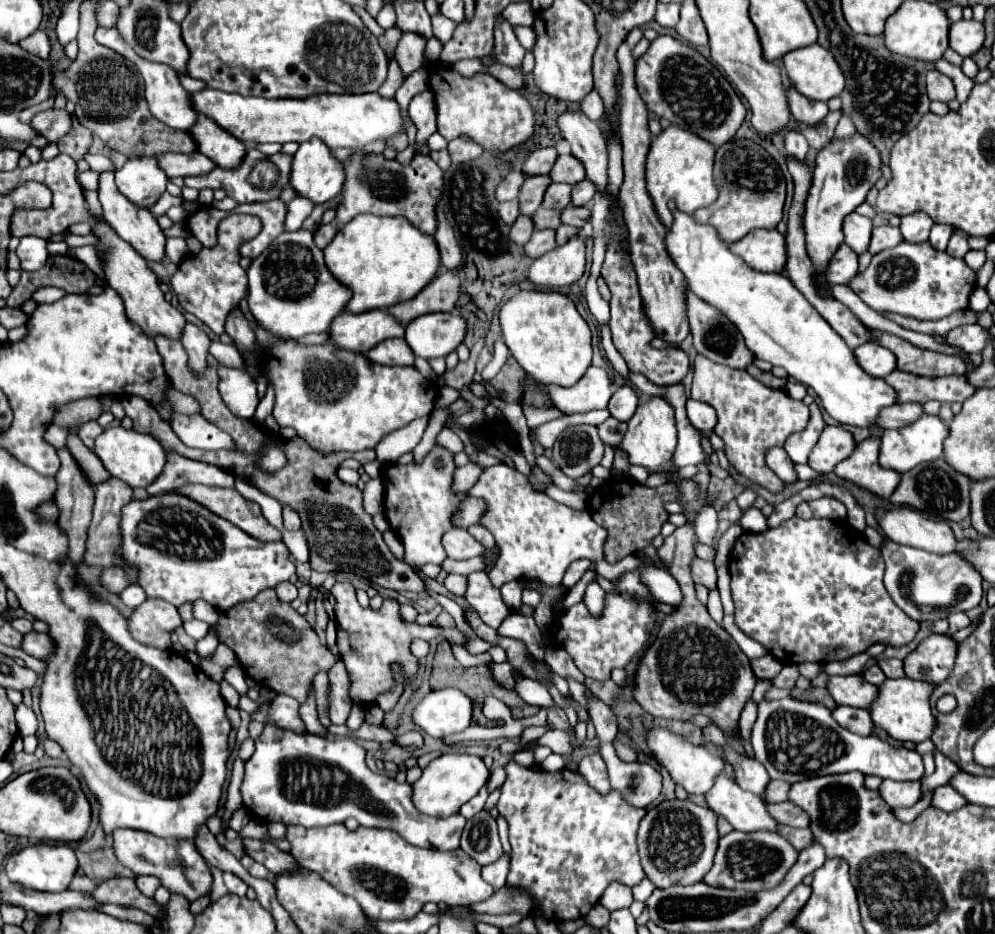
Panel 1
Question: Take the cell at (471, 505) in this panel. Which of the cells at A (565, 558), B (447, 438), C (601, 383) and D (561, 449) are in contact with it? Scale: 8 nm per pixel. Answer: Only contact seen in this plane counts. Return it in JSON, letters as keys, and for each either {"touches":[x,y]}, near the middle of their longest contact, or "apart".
{"A":{"touches":[484,504]},"B":"apart","C":"apart","D":"apart"}

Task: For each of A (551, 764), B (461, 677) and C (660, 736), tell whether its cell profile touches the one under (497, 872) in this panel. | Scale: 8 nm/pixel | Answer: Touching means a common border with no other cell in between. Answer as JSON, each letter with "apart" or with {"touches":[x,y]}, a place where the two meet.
{"A":"apart","B":"apart","C":"apart"}

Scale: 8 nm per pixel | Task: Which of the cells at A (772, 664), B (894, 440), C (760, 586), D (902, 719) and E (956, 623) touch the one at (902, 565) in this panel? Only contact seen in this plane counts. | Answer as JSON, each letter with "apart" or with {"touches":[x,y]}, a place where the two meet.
{"A":"apart","B":"apart","C":{"touches":[888,592]},"D":"apart","E":{"touches":[954,612]}}

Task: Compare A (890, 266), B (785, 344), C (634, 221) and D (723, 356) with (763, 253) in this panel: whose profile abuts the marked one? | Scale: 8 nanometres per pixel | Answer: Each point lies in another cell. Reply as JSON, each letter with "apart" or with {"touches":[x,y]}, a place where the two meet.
{"A":"apart","B":{"touches":[749,264]},"C":"apart","D":"apart"}

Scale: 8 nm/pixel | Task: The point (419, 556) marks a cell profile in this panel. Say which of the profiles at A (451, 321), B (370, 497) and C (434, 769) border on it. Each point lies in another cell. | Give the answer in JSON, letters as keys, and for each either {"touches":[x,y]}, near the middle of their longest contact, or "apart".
{"A":"apart","B":{"touches":[383,494]},"C":"apart"}

